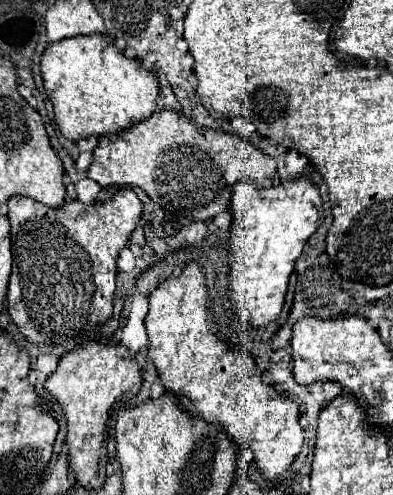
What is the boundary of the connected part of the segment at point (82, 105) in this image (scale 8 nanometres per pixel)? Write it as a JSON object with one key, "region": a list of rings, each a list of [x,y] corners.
{"region":[[[106,35],[70,37],[46,47],[40,71],[44,91],[54,105],[54,119],[68,141],[116,135],[156,111],[158,81],[150,71],[140,71],[140,61],[120,53]]]}

